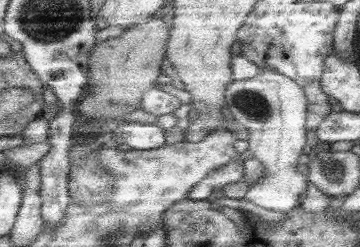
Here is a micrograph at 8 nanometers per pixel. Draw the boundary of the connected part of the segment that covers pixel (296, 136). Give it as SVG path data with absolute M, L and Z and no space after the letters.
M268 66L258 68L260 68L259 74L254 78L234 80L226 94L227 107L235 119L234 121L243 125L247 130L246 141L249 144L248 149L252 152L252 157L261 161L266 168L264 177L249 187L244 199L264 209L286 214L301 205L300 195L307 193L306 189L308 189L309 177L300 171L300 157L302 157L302 153L307 152L309 98L305 94L304 86L295 79L278 73Z

